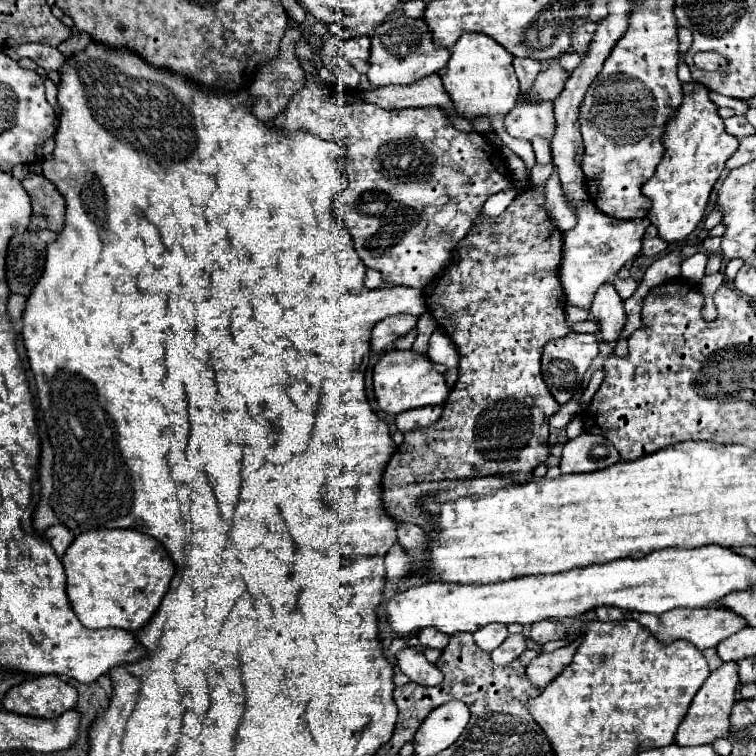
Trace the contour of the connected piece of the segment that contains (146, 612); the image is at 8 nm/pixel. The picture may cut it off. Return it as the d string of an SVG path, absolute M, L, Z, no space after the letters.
M134 529L86 531L78 535L68 547L68 551L62 557L62 565L66 571L68 599L82 625L86 625L88 629L118 627L132 633L140 631L154 617L176 571L168 551L158 541L154 541L154 537L148 537L146 533Z

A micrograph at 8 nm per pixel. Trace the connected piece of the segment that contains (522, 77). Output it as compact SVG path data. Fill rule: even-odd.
M514 57L514 69L516 69L516 75L518 75L518 81L520 81L520 91L528 89L536 75L542 71L542 65L534 59L524 59L524 57Z

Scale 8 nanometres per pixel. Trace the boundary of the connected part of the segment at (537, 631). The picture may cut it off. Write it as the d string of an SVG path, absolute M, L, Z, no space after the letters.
M538 621L538 623L532 623L530 627L530 639L536 641L538 645L562 639L564 635L566 635L564 625L556 621Z

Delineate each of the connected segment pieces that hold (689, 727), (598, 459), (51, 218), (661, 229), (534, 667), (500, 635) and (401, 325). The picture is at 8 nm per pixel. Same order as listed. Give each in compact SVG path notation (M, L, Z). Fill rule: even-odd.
M722 663L716 671L710 673L710 677L704 681L704 685L694 695L690 709L680 723L676 731L676 743L678 745L704 745L712 743L718 737L728 737L728 715L732 711L732 705L736 703L736 693L740 687L738 679L738 663Z
M582 433L564 443L560 469L562 473L600 471L620 461L616 447L602 435Z
M30 173L22 185L32 199L30 229L60 231L64 225L64 197L56 187L44 175L34 173Z
M698 81L682 83L684 101L674 111L672 119L664 127L662 143L664 155L654 175L642 185L642 195L652 199L652 209L648 219L656 225L658 235L664 241L682 241L686 239L702 221L708 195L718 181L724 163L732 157L740 145L734 135L728 135L724 129L724 119L718 115L716 103L710 99L710 89Z
M576 639L562 649L552 651L552 653L540 653L538 657L534 657L530 661L530 665L526 667L526 675L528 675L530 683L536 683L538 687L546 687L572 661L578 645L580 645L580 639Z
M496 623L486 625L486 627L482 627L482 629L478 629L478 631L474 633L476 645L478 645L482 651L488 651L488 653L494 651L506 637L508 637L506 627L496 625Z
M406 313L378 321L372 329L370 349L374 353L384 353L384 351L394 349L394 343L398 341L398 337L404 337L412 327L416 327L416 321L418 317L406 315Z

